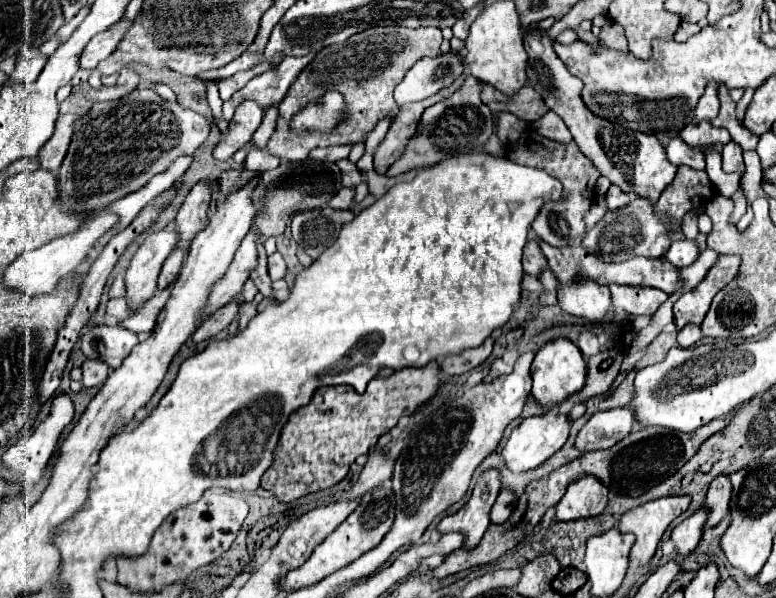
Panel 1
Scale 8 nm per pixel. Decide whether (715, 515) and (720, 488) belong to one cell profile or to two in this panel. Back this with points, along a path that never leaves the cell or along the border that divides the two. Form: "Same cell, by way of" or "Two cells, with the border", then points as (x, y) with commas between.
Same cell, by way of (721, 502)

